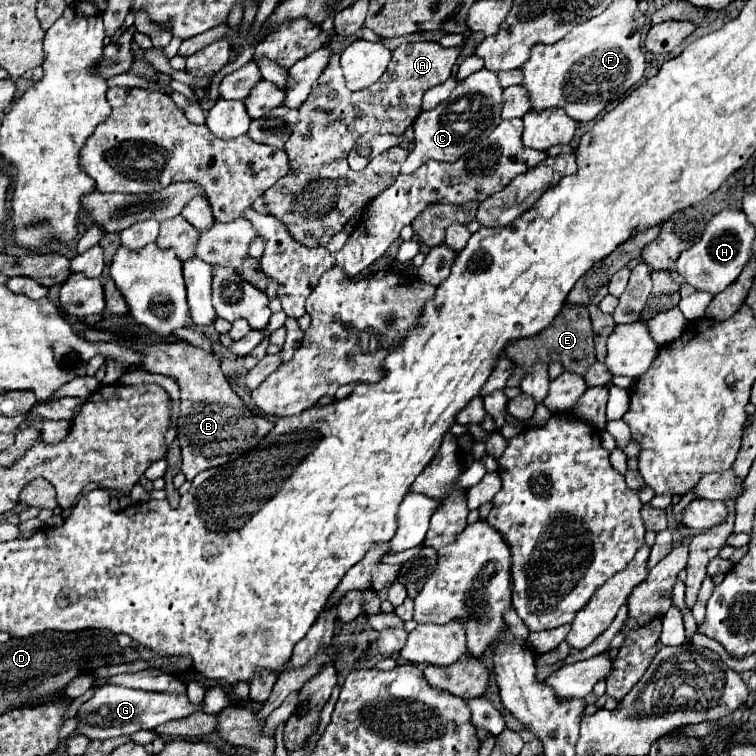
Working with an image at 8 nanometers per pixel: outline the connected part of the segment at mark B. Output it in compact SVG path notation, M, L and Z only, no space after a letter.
M185 341L175 343L155 343L155 345L133 345L143 353L141 365L149 373L163 373L173 377L181 389L181 415L177 421L177 439L181 443L183 465L181 473L191 481L197 473L229 463L235 455L253 449L261 437L273 427L265 417L249 411L237 393L227 383L221 373L219 361L221 355L205 353L197 347L191 347Z

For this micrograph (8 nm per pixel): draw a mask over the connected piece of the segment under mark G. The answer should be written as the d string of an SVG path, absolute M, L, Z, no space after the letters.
M103 685L103 687L95 689L95 695L79 707L79 711L77 711L79 715L75 715L77 717L75 731L89 739L121 737L121 735L131 735L141 729L155 729L157 725L163 725L171 719L183 719L199 709L201 707L193 709L189 705L187 695L151 693L151 691L137 691L137 689L119 687L119 685Z

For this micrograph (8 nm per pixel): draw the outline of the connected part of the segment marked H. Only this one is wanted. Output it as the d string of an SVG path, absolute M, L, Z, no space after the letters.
M727 207L707 223L701 241L679 255L675 271L683 275L683 279L689 285L693 285L697 291L721 293L739 277L743 267L749 263L749 251L753 239L755 239L755 227L747 221L745 213L741 209Z

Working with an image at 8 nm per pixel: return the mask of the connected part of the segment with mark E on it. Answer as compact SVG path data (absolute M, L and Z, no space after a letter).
M565 303L561 313L555 317L555 321L541 333L525 339L515 339L505 347L505 357L513 359L515 365L521 365L525 371L535 363L553 363L561 361L565 371L583 375L587 367L595 361L595 351L593 351L593 329L591 329L591 319L587 313L585 305L569 305Z

